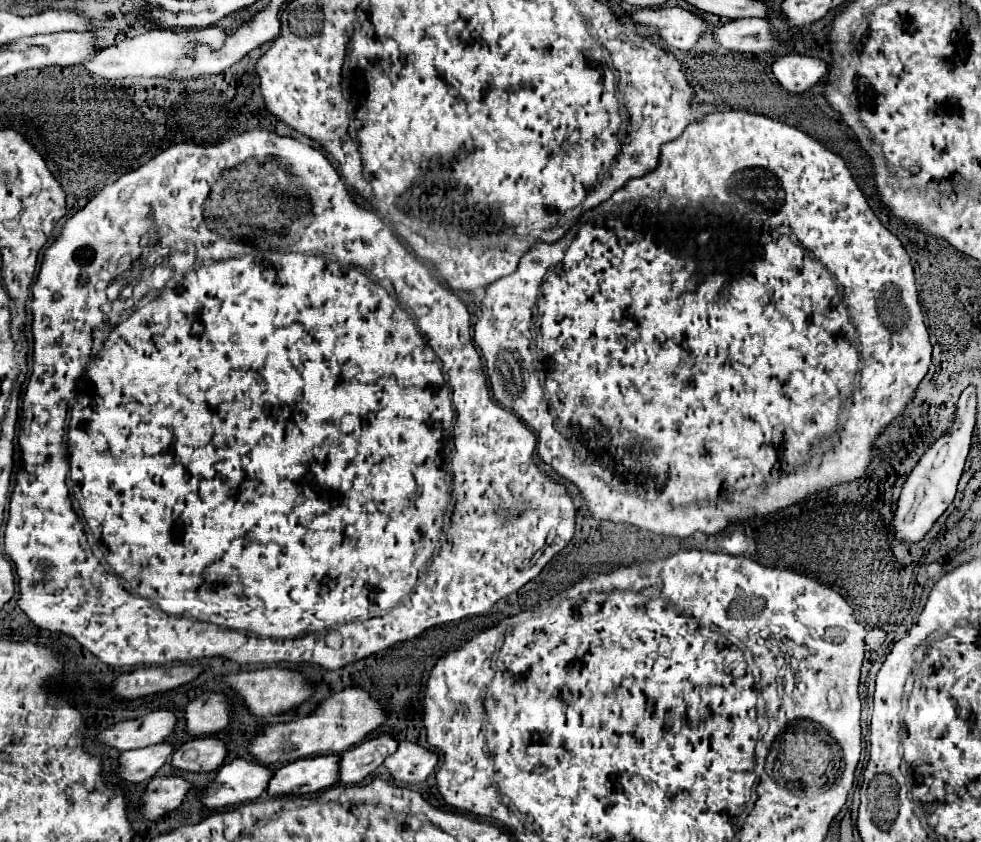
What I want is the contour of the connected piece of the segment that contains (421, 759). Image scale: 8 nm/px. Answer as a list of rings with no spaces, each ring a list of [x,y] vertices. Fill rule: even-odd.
[[[400,742],[398,750],[384,760],[384,766],[388,768],[390,776],[404,784],[424,782],[436,764],[436,754],[412,742]]]

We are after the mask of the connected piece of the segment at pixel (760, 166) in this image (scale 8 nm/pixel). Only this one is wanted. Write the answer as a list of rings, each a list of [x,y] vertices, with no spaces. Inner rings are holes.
[[[728,110],[728,112],[714,112],[714,114],[706,114],[706,116],[704,116],[704,118],[702,118],[702,120],[700,120],[700,122],[692,122],[692,124],[688,124],[688,126],[686,126],[686,130],[684,130],[684,134],[682,134],[682,136],[678,136],[678,138],[676,138],[676,140],[672,140],[672,142],[666,142],[666,144],[664,144],[664,146],[662,146],[662,150],[660,150],[660,162],[658,162],[658,168],[656,168],[656,170],[652,170],[652,172],[648,172],[648,174],[644,174],[644,176],[638,176],[638,178],[632,178],[632,180],[628,180],[628,182],[626,182],[626,184],[624,184],[624,186],[622,186],[622,188],[620,188],[620,190],[616,190],[616,192],[614,192],[614,194],[612,194],[612,198],[610,198],[610,200],[608,200],[608,202],[602,202],[602,204],[600,204],[600,206],[596,206],[596,208],[592,208],[592,210],[588,210],[588,212],[584,212],[584,214],[582,214],[582,218],[580,218],[580,220],[578,220],[578,224],[576,224],[576,226],[574,226],[574,228],[572,228],[572,234],[574,234],[574,238],[572,238],[572,244],[570,244],[570,246],[568,246],[568,250],[566,250],[566,244],[562,244],[562,242],[556,242],[556,244],[546,244],[546,242],[536,242],[536,244],[534,244],[534,246],[532,246],[532,248],[530,248],[530,250],[528,250],[528,252],[526,252],[526,254],[524,254],[524,256],[522,256],[522,258],[520,258],[520,264],[518,264],[518,268],[516,268],[516,272],[514,272],[514,274],[510,274],[510,276],[504,276],[504,278],[500,278],[500,280],[496,280],[496,282],[492,282],[492,284],[488,284],[488,286],[486,286],[486,290],[484,290],[484,298],[482,298],[482,306],[480,306],[480,310],[482,310],[482,316],[480,316],[480,318],[478,318],[478,322],[476,322],[476,326],[474,326],[474,342],[476,342],[476,346],[478,346],[478,348],[480,348],[480,350],[482,350],[482,355],[483,355],[483,357],[484,357],[484,359],[485,359],[485,362],[486,362],[486,367],[487,367],[487,371],[486,371],[486,372],[487,372],[487,375],[488,375],[488,376],[490,376],[490,386],[492,386],[492,392],[494,392],[494,398],[496,398],[496,400],[498,400],[498,402],[500,402],[500,404],[502,404],[502,406],[504,406],[504,408],[506,408],[506,410],[512,410],[512,412],[514,412],[514,414],[518,414],[518,418],[522,418],[522,422],[524,422],[524,424],[528,424],[528,426],[530,426],[530,428],[532,428],[532,430],[534,430],[534,432],[536,432],[536,436],[538,436],[538,446],[536,446],[536,452],[538,452],[538,456],[540,456],[540,460],[542,460],[542,462],[544,462],[544,464],[548,464],[548,466],[550,466],[550,468],[552,468],[552,470],[554,470],[554,472],[556,472],[556,474],[558,474],[558,476],[562,476],[562,478],[564,478],[564,480],[568,480],[568,482],[572,482],[572,484],[574,484],[574,486],[578,486],[578,490],[580,490],[580,496],[582,496],[582,498],[584,498],[584,502],[586,502],[586,508],[588,508],[588,510],[590,510],[590,514],[592,514],[592,516],[594,516],[594,518],[600,518],[600,520],[610,520],[610,522],[626,522],[626,524],[632,524],[632,526],[636,526],[636,528],[640,528],[640,530],[648,530],[648,532],[654,532],[654,534],[662,534],[662,536],[676,536],[676,538],[684,538],[684,536],[692,536],[692,535],[693,535],[693,534],[694,534],[694,533],[696,533],[696,532],[702,532],[702,533],[704,533],[704,534],[707,534],[707,535],[714,535],[714,534],[720,534],[720,532],[722,532],[722,530],[724,530],[724,528],[726,528],[726,526],[728,526],[728,524],[734,524],[734,522],[738,522],[738,520],[740,520],[740,522],[746,522],[746,521],[750,521],[750,520],[751,520],[751,519],[752,519],[752,518],[753,518],[753,517],[756,517],[756,516],[757,516],[757,517],[764,517],[764,516],[766,516],[766,514],[770,514],[770,512],[772,512],[772,514],[774,514],[774,513],[777,513],[777,512],[780,512],[780,511],[782,511],[782,510],[784,510],[784,508],[788,508],[788,506],[792,506],[792,504],[798,504],[798,502],[802,502],[802,500],[804,500],[804,498],[806,498],[806,496],[810,496],[810,494],[818,494],[818,492],[820,492],[820,490],[828,490],[828,488],[832,488],[832,486],[834,486],[834,484],[846,484],[846,482],[852,482],[852,480],[858,480],[858,478],[862,478],[862,476],[864,476],[864,472],[866,472],[866,468],[868,468],[868,466],[870,466],[870,460],[872,460],[872,446],[874,446],[874,440],[876,440],[876,438],[878,438],[878,436],[880,436],[880,434],[882,434],[882,432],[884,432],[884,428],[882,428],[882,426],[888,426],[888,424],[890,424],[890,422],[892,422],[892,418],[894,418],[894,420],[896,420],[896,418],[900,418],[900,416],[902,416],[902,412],[904,412],[904,408],[906,408],[906,406],[908,406],[908,402],[910,402],[910,400],[912,400],[912,398],[914,398],[914,394],[916,394],[916,388],[918,388],[918,384],[920,384],[920,382],[922,382],[922,378],[924,378],[924,376],[926,376],[926,372],[928,372],[928,368],[930,368],[930,360],[932,360],[932,344],[930,344],[930,338],[928,338],[928,330],[926,330],[926,324],[924,324],[924,316],[922,316],[922,308],[920,308],[920,304],[918,304],[918,290],[916,290],[916,282],[914,282],[914,270],[912,270],[912,262],[910,262],[910,256],[908,256],[908,252],[906,252],[906,250],[904,250],[904,246],[902,246],[902,242],[900,242],[900,240],[898,240],[898,238],[896,238],[896,236],[894,236],[894,234],[892,234],[892,232],[890,232],[890,230],[888,230],[888,228],[884,228],[884,226],[882,226],[882,224],[880,224],[880,220],[878,220],[878,218],[876,218],[876,216],[874,216],[874,212],[872,212],[872,210],[870,210],[870,206],[868,206],[868,202],[866,202],[866,198],[864,198],[864,194],[862,194],[862,192],[860,192],[860,190],[858,190],[858,186],[856,186],[856,182],[854,182],[854,180],[852,180],[852,176],[850,176],[850,172],[848,172],[848,168],[846,168],[846,164],[844,164],[844,160],[842,160],[842,158],[840,158],[840,156],[836,156],[836,154],[832,154],[832,152],[830,152],[830,150],[828,150],[828,148],[824,148],[824,146],[822,146],[822,144],[820,144],[820,142],[818,142],[818,140],[814,140],[814,138],[810,138],[810,136],[808,136],[808,134],[804,134],[804,132],[800,132],[800,130],[796,130],[796,128],[794,128],[794,126],[788,126],[788,124],[782,124],[782,122],[778,122],[778,120],[772,120],[772,118],[766,118],[766,116],[762,116],[762,114],[750,114],[750,112],[744,112],[744,110]],[[660,196],[676,196],[676,198],[680,198],[680,196],[686,196],[686,198],[690,198],[690,200],[700,200],[700,198],[720,198],[720,200],[724,200],[724,198],[726,198],[726,202],[702,202],[702,204],[700,204],[700,208],[676,208],[676,200],[674,200],[674,198],[660,198]],[[762,206],[764,206],[764,208],[768,208],[768,210],[770,210],[770,212],[774,212],[774,210],[786,210],[786,212],[788,212],[788,226],[790,226],[790,228],[792,228],[792,232],[794,232],[794,236],[796,236],[796,238],[798,238],[798,242],[800,242],[800,244],[802,244],[802,246],[796,246],[796,244],[794,244],[794,242],[792,242],[792,240],[790,240],[790,236],[788,236],[788,234],[780,234],[780,232],[776,232],[776,230],[774,230],[774,222],[772,222],[772,220],[770,220],[770,218],[768,218],[768,214],[764,214],[764,212],[762,212]],[[804,246],[806,246],[806,248],[808,248],[808,250],[810,250],[810,252],[814,252],[814,256],[816,256],[816,258],[818,258],[818,260],[820,260],[820,262],[822,262],[822,264],[824,264],[824,266],[826,266],[826,268],[828,268],[828,270],[830,270],[830,272],[832,272],[832,274],[834,274],[834,276],[836,276],[836,282],[838,282],[838,286],[840,286],[840,288],[842,288],[842,290],[844,290],[844,296],[842,296],[842,294],[840,294],[840,288],[838,288],[838,286],[836,286],[836,282],[834,282],[834,278],[832,278],[832,274],[828,274],[828,270],[824,270],[824,266],[820,266],[820,262],[816,262],[816,258],[812,258],[812,254],[808,254],[808,250],[804,250]],[[560,260],[562,260],[562,270],[560,270],[560,272],[548,272],[548,268],[550,268],[550,266],[554,266],[554,264],[558,264],[558,262],[560,262]],[[534,304],[536,304],[536,308],[538,308],[538,322],[536,322],[536,328],[538,328],[538,334],[536,334],[536,340],[538,340],[538,342],[534,342],[534,370],[536,370],[536,372],[538,372],[538,378],[540,378],[540,382],[538,382],[538,378],[536,378],[536,376],[534,376],[534,370],[532,370],[532,366],[530,366],[530,362],[532,362],[532,358],[530,358],[530,354],[528,354],[528,342],[530,342],[530,340],[528,340],[528,338],[524,338],[524,336],[530,336],[530,334],[524,334],[524,332],[528,332],[528,328],[530,328],[530,322],[532,322],[532,308],[534,308]],[[848,312],[850,312],[850,318],[852,318],[852,324],[854,324],[854,326],[856,326],[856,330],[858,330],[858,332],[860,332],[860,341],[859,341],[859,337],[858,337],[858,338],[857,338],[857,339],[856,339],[856,340],[855,340],[855,341],[852,341],[852,338],[856,338],[856,330],[852,330],[852,324],[850,324],[850,318],[848,318]],[[588,322],[596,322],[596,348],[594,348],[594,350],[590,350],[590,352],[588,352],[588,350],[586,350],[586,334],[588,334]],[[524,354],[526,354],[526,358],[528,358],[528,364],[522,364],[522,356],[524,356]],[[840,387],[843,387],[843,395],[844,395],[844,396],[845,396],[845,395],[850,395],[850,398],[851,398],[851,400],[850,400],[850,401],[851,401],[851,402],[852,402],[852,406],[850,406],[850,418],[848,418],[848,422],[846,422],[846,424],[844,424],[844,429],[841,429],[841,431],[840,431],[840,432],[839,432],[839,435],[840,435],[840,439],[839,439],[839,443],[838,443],[838,444],[836,444],[836,445],[831,445],[831,447],[830,447],[830,449],[829,449],[829,450],[828,450],[828,451],[827,451],[827,450],[826,450],[826,452],[825,452],[825,453],[824,453],[824,455],[823,455],[823,457],[822,457],[822,461],[821,461],[821,464],[820,464],[820,466],[818,466],[818,468],[813,468],[813,469],[811,469],[811,468],[810,468],[810,467],[809,467],[809,465],[805,465],[805,466],[804,466],[804,464],[806,464],[806,462],[808,462],[808,456],[810,456],[810,454],[812,454],[812,446],[816,446],[816,444],[822,444],[822,442],[824,442],[824,440],[826,440],[826,438],[830,438],[830,436],[832,436],[832,434],[836,434],[836,432],[838,432],[838,430],[840,430],[840,428],[838,428],[838,416],[840,416],[840,412],[842,412],[842,400],[844,400],[844,398],[840,398]],[[782,468],[786,468],[786,472],[796,472],[796,474],[788,474],[788,476],[779,476],[779,477],[778,477],[778,479],[777,479],[777,480],[774,480],[774,481],[773,481],[773,482],[772,482],[772,497],[771,497],[771,498],[769,498],[769,500],[767,500],[767,501],[766,501],[766,495],[765,495],[765,497],[764,497],[764,496],[763,496],[763,495],[762,495],[762,496],[760,496],[760,495],[759,495],[759,500],[756,500],[756,499],[754,499],[754,498],[756,498],[756,496],[758,496],[758,492],[756,492],[756,488],[754,488],[754,490],[750,490],[750,494],[749,494],[749,491],[748,491],[748,490],[746,490],[746,488],[750,488],[750,486],[762,486],[762,484],[766,484],[766,482],[768,482],[768,480],[770,480],[770,478],[772,478],[772,476],[774,476],[774,474],[776,474],[776,476],[778,476],[778,474],[782,474]],[[650,488],[652,488],[652,490],[654,490],[654,492],[656,492],[656,494],[658,494],[658,498],[660,498],[660,500],[664,500],[664,502],[663,502],[663,503],[653,503],[653,504],[652,504],[652,505],[650,505],[650,506],[649,506],[649,507],[648,507],[648,508],[646,508],[646,496],[642,496],[642,498],[644,498],[644,500],[640,500],[640,502],[644,502],[644,506],[638,506],[638,508],[634,508],[634,506],[632,506],[632,504],[634,504],[634,496],[622,496],[622,494],[620,494],[620,492],[616,492],[616,490],[624,490],[624,494],[644,494],[644,490],[646,490],[646,494],[648,494],[648,492],[650,492]],[[682,504],[698,504],[698,506],[708,506],[708,508],[706,508],[706,510],[708,510],[708,512],[706,512],[706,510],[702,510],[702,514],[664,514],[664,512],[666,512],[666,510],[676,510],[676,508],[682,508]]]

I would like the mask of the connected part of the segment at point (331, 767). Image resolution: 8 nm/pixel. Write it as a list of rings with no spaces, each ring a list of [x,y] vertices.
[[[312,756],[278,768],[268,782],[268,796],[304,796],[338,782],[338,756]]]

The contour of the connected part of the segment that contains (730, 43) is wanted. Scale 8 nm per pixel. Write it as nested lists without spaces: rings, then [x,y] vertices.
[[[742,18],[730,20],[728,24],[712,28],[714,42],[726,50],[760,54],[770,50],[774,44],[774,34],[766,18]]]

